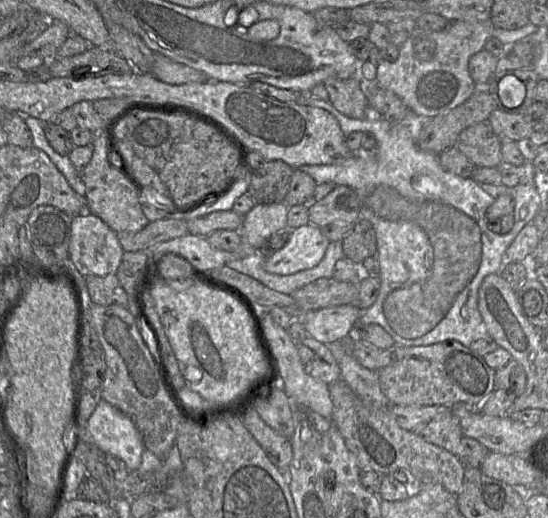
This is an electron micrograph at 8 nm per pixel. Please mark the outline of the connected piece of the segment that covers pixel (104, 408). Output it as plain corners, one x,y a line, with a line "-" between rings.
102,399
89,417
87,429
102,453
121,459
130,472
139,469
144,446
127,415

